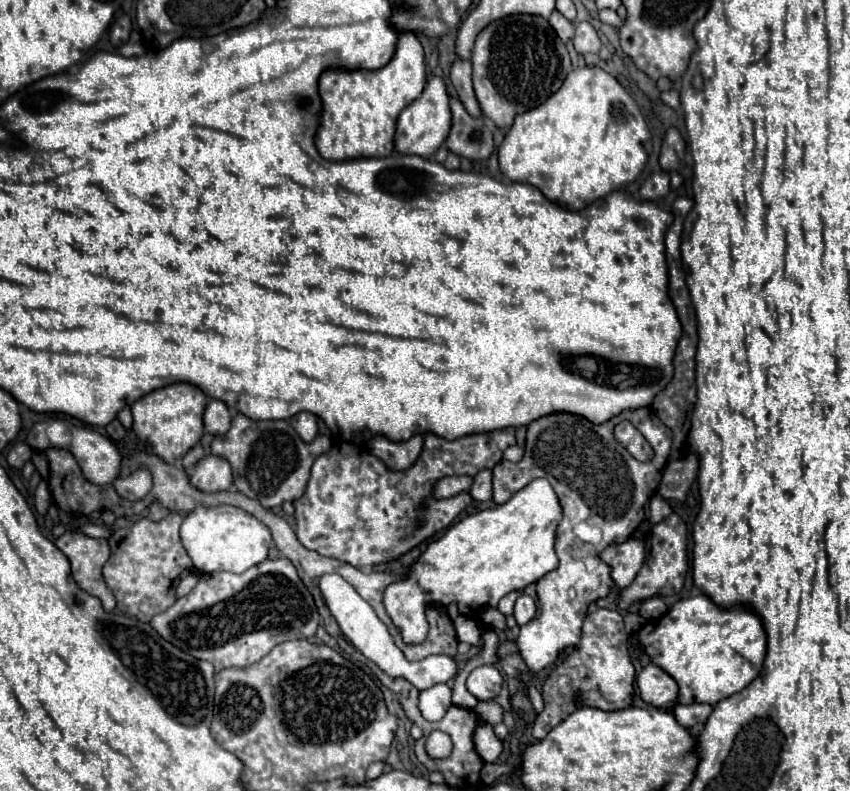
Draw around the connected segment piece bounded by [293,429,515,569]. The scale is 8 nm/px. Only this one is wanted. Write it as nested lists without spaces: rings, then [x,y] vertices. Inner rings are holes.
[[[515,429],[467,435],[455,441],[425,435],[423,451],[407,471],[389,471],[371,453],[349,443],[337,445],[315,459],[305,495],[293,503],[297,538],[308,549],[345,561],[357,569],[397,559],[437,531],[449,527],[471,503],[467,495],[455,495],[443,501],[433,499],[433,483],[447,475],[473,477],[481,469],[493,469],[511,445],[515,445]]]

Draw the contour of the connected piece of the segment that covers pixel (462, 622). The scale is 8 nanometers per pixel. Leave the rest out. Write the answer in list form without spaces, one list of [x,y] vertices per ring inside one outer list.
[[[459,615],[459,617],[453,621],[453,625],[455,625],[455,631],[457,631],[457,639],[459,639],[459,641],[465,641],[465,643],[469,643],[469,645],[477,645],[477,643],[479,643],[481,631],[479,631],[479,627],[477,627],[471,619]]]

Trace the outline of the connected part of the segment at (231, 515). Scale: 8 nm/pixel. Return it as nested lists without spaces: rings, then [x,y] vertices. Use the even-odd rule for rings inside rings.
[[[221,505],[221,507],[211,507],[211,509],[197,507],[185,517],[181,525],[181,541],[193,561],[195,571],[243,573],[249,567],[267,559],[271,533],[253,515],[237,507],[231,507],[231,505]]]

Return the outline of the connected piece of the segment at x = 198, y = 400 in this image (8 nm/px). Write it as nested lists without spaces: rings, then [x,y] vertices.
[[[173,383],[157,391],[147,393],[131,405],[133,411],[133,431],[135,435],[151,445],[153,453],[165,463],[177,463],[193,445],[199,443],[203,435],[203,411],[207,395],[193,387],[191,383]]]

